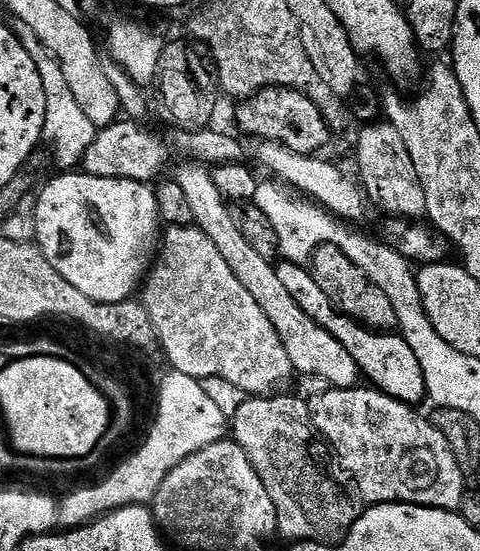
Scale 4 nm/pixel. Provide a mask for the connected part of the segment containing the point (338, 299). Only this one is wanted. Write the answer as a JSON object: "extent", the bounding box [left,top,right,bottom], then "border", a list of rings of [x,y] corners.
{"extent":[309,245,398,332],"border":[[[323,245],[312,255],[309,268],[317,287],[321,287],[325,295],[329,295],[329,299],[346,317],[353,318],[375,332],[392,332],[398,328],[396,308],[386,298],[385,291],[377,287],[365,275],[365,271],[361,271],[357,263],[352,263],[340,248]]]}

